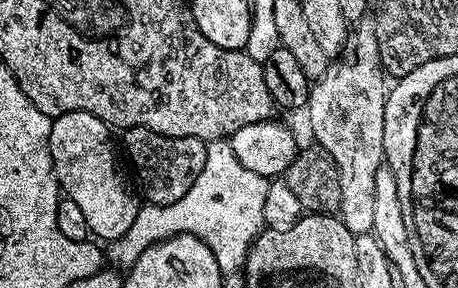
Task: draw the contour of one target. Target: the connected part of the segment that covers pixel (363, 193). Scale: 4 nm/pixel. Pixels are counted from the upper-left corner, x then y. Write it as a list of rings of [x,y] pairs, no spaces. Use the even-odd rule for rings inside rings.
[[[361,22],[351,32],[350,46],[336,62],[311,84],[306,114],[315,144],[326,149],[338,165],[342,186],[340,218],[352,235],[365,235],[371,232],[374,223],[374,177],[385,162],[386,76],[380,65],[376,29],[371,22]]]

